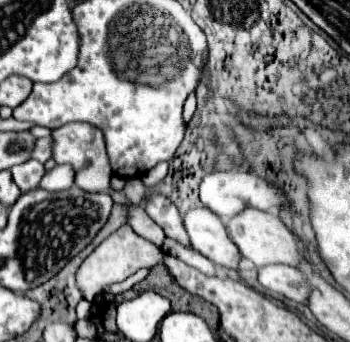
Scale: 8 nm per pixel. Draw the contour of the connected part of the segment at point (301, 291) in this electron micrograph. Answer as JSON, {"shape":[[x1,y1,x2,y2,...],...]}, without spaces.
{"shape":[[268,265,258,271,258,281,266,289,280,293,296,303,308,305,310,297,310,283,300,269,290,265]]}

